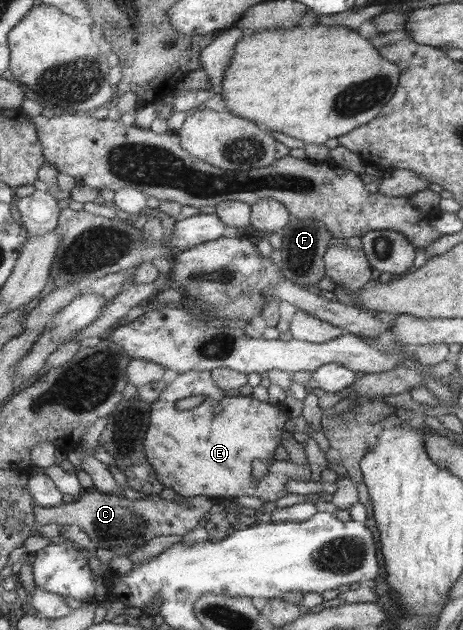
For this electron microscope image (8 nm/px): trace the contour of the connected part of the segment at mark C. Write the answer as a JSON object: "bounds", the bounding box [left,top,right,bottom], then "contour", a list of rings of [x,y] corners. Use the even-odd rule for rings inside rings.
{"bounds":[34,490,214,556],"contour":[[[89,490],[78,501],[64,503],[57,507],[34,507],[36,522],[42,525],[78,525],[96,543],[104,544],[114,552],[114,556],[126,555],[139,549],[152,538],[159,536],[183,536],[203,523],[203,516],[214,501],[208,496],[190,496],[188,501],[174,503],[160,499],[128,500],[121,493],[102,493]],[[190,506],[192,507],[189,507]]]}

